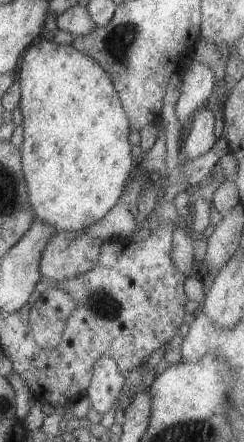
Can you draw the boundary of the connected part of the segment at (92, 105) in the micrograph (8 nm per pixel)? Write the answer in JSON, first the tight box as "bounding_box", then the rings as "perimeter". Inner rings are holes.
{"bounding_box":[18,36,134,232],"perimeter":[[[43,36],[28,46],[26,55],[22,58],[18,77],[20,77],[19,82],[21,85],[21,102],[19,107],[22,109],[24,121],[23,143],[19,149],[20,153],[22,153],[22,163],[24,163],[24,175],[26,175],[26,181],[28,181],[29,202],[36,209],[36,218],[40,218],[41,222],[54,226],[57,231],[82,232],[95,221],[102,219],[120,201],[123,189],[127,184],[126,181],[130,177],[132,165],[134,165],[134,158],[130,154],[131,147],[128,141],[131,123],[122,105],[121,97],[116,91],[109,73],[95,59],[78,51],[72,44],[63,45],[54,42],[51,36]]]}

